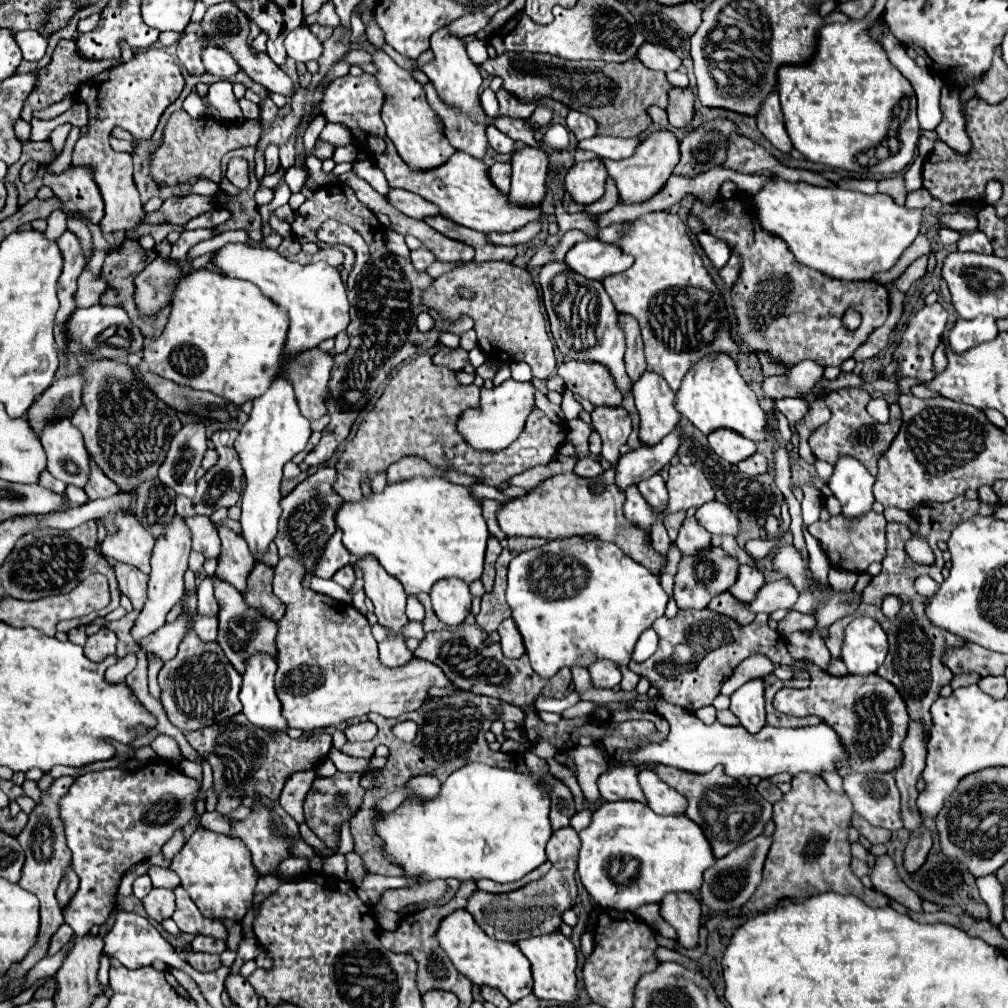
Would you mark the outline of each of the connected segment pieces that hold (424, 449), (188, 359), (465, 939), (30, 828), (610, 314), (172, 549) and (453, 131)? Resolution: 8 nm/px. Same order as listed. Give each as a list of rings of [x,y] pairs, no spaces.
[[[423,353],[417,359],[405,363],[387,383],[383,395],[365,415],[355,437],[347,443],[343,455],[339,457],[335,465],[335,491],[347,501],[359,501],[363,475],[373,479],[377,473],[385,471],[389,465],[401,461],[407,455],[419,455],[443,471],[455,469],[481,477],[487,485],[493,487],[535,465],[547,465],[557,455],[559,445],[565,441],[565,429],[549,421],[541,409],[533,409],[525,429],[513,445],[497,453],[481,453],[473,449],[457,433],[457,417],[461,417],[465,409],[479,407],[479,401],[479,387],[461,385],[455,377],[455,371],[435,365],[429,353]]]
[[[199,269],[181,277],[181,281],[177,283],[169,323],[165,325],[161,337],[143,349],[143,357],[147,369],[153,371],[155,375],[169,379],[177,385],[211,391],[219,397],[225,397],[235,407],[241,407],[243,403],[261,397],[261,393],[265,393],[265,389],[269,389],[269,385],[275,379],[289,377],[289,383],[295,389],[295,399],[299,403],[303,417],[315,421],[327,413],[325,401],[329,397],[327,383],[333,369],[333,353],[313,347],[297,353],[295,357],[287,357],[283,349],[287,329],[289,315],[285,313],[285,309],[269,301],[269,297],[265,297],[261,289],[257,289],[257,285],[241,279],[231,279],[227,275],[219,275],[207,269]]]
[[[455,911],[449,917],[445,917],[437,929],[437,939],[443,951],[449,955],[455,969],[467,979],[471,979],[475,985],[491,985],[499,989],[509,999],[509,1003],[517,1003],[533,991],[531,965],[517,949],[517,945],[489,939],[467,911]]]
[[[59,777],[55,779],[55,783],[43,791],[43,799],[41,799],[41,805],[37,805],[33,809],[33,813],[29,815],[29,821],[27,821],[27,827],[23,829],[23,833],[17,837],[19,845],[25,849],[25,865],[23,865],[23,873],[21,873],[21,881],[19,885],[23,889],[27,889],[29,893],[37,895],[39,903],[41,903],[41,931],[39,931],[39,937],[37,937],[37,943],[33,945],[33,949],[27,953],[27,957],[15,965],[11,969],[11,973],[7,975],[13,983],[21,981],[29,969],[41,961],[45,955],[47,955],[47,949],[49,949],[49,941],[53,937],[53,933],[57,933],[57,929],[63,925],[63,913],[61,913],[61,905],[59,901],[55,899],[55,891],[59,887],[59,881],[63,877],[63,871],[69,867],[71,863],[71,853],[69,853],[69,847],[65,843],[65,831],[63,831],[63,821],[59,819],[59,799],[69,791],[71,783],[75,779],[73,777]]]
[[[543,265],[541,267],[541,273],[539,273],[539,285],[541,285],[541,291],[543,291],[543,303],[545,303],[545,309],[547,309],[547,315],[549,321],[551,321],[551,331],[555,335],[555,341],[557,341],[557,347],[559,351],[567,357],[567,359],[581,359],[581,361],[597,361],[597,363],[603,363],[605,367],[609,367],[609,371],[613,373],[615,381],[617,381],[617,387],[621,389],[621,393],[629,393],[631,391],[631,383],[629,383],[629,377],[625,373],[625,365],[623,365],[623,353],[625,353],[625,333],[619,325],[619,317],[617,317],[617,311],[613,309],[613,301],[609,301],[609,295],[605,293],[605,287],[601,285],[601,281],[589,281],[589,287],[595,287],[597,295],[599,295],[599,311],[597,311],[597,325],[593,329],[593,339],[573,339],[569,333],[567,333],[567,341],[565,341],[565,333],[559,331],[559,317],[555,313],[555,307],[553,307],[553,291],[551,291],[551,271],[549,271],[551,265]]]
[[[175,515],[169,525],[165,525],[165,533],[157,539],[153,557],[151,557],[151,577],[149,577],[149,591],[147,591],[147,603],[131,629],[133,639],[143,639],[149,633],[157,631],[165,625],[165,615],[183,599],[185,587],[183,587],[183,573],[187,571],[187,557],[191,553],[191,533],[185,525],[185,519]]]
[[[431,83],[425,85],[425,93],[427,93],[429,105],[445,123],[445,135],[451,141],[451,145],[459,151],[465,151],[481,159],[487,151],[487,137],[485,137],[487,123],[469,121],[465,113],[457,113],[457,109],[449,109],[449,105],[445,105],[441,97],[437,97],[437,91],[433,89]]]

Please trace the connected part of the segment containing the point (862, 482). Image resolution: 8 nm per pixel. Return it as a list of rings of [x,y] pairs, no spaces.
[[[843,455],[835,467],[833,475],[829,479],[829,489],[843,505],[845,517],[859,517],[867,513],[873,505],[873,493],[871,487],[875,483],[875,477],[865,471],[865,465],[857,461],[855,457]]]

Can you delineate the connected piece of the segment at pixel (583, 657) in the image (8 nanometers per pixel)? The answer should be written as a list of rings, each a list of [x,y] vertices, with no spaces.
[[[555,539],[549,541],[545,547],[519,553],[509,563],[507,603],[513,611],[517,627],[521,629],[531,667],[539,677],[553,677],[561,667],[589,667],[597,659],[609,659],[621,667],[621,689],[633,691],[639,681],[639,675],[635,675],[627,667],[633,647],[639,635],[649,629],[657,617],[663,617],[667,601],[669,597],[663,591],[657,575],[625,555],[617,545],[599,539]]]

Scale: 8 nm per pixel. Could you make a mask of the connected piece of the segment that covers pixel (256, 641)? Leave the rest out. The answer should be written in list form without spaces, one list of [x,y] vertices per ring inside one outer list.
[[[213,577],[213,583],[215,583],[215,597],[217,597],[217,603],[221,609],[217,643],[221,645],[221,649],[225,651],[227,659],[237,669],[237,673],[239,675],[245,673],[245,661],[249,657],[253,657],[253,653],[269,653],[275,659],[277,657],[277,647],[275,647],[277,621],[269,621],[263,613],[257,613],[257,609],[253,609],[251,605],[245,605],[243,593],[229,587],[229,583],[223,583],[217,577]]]

